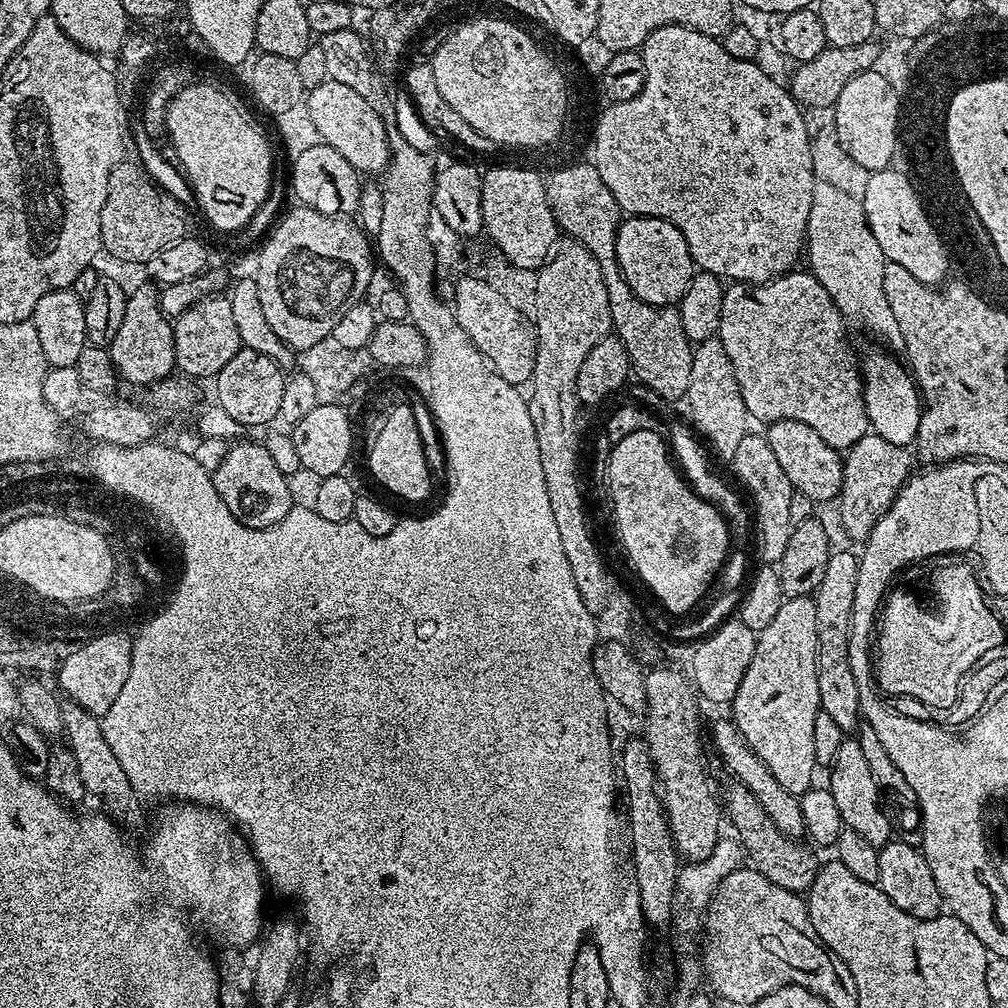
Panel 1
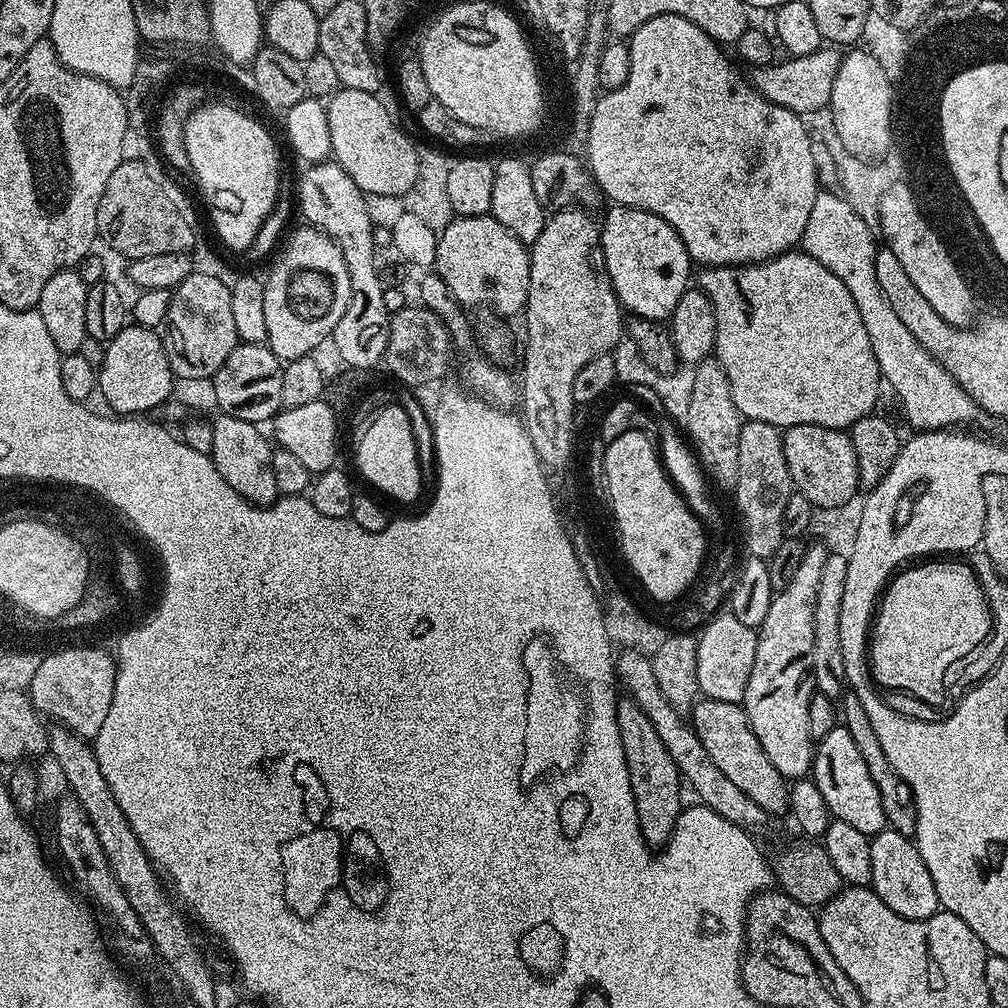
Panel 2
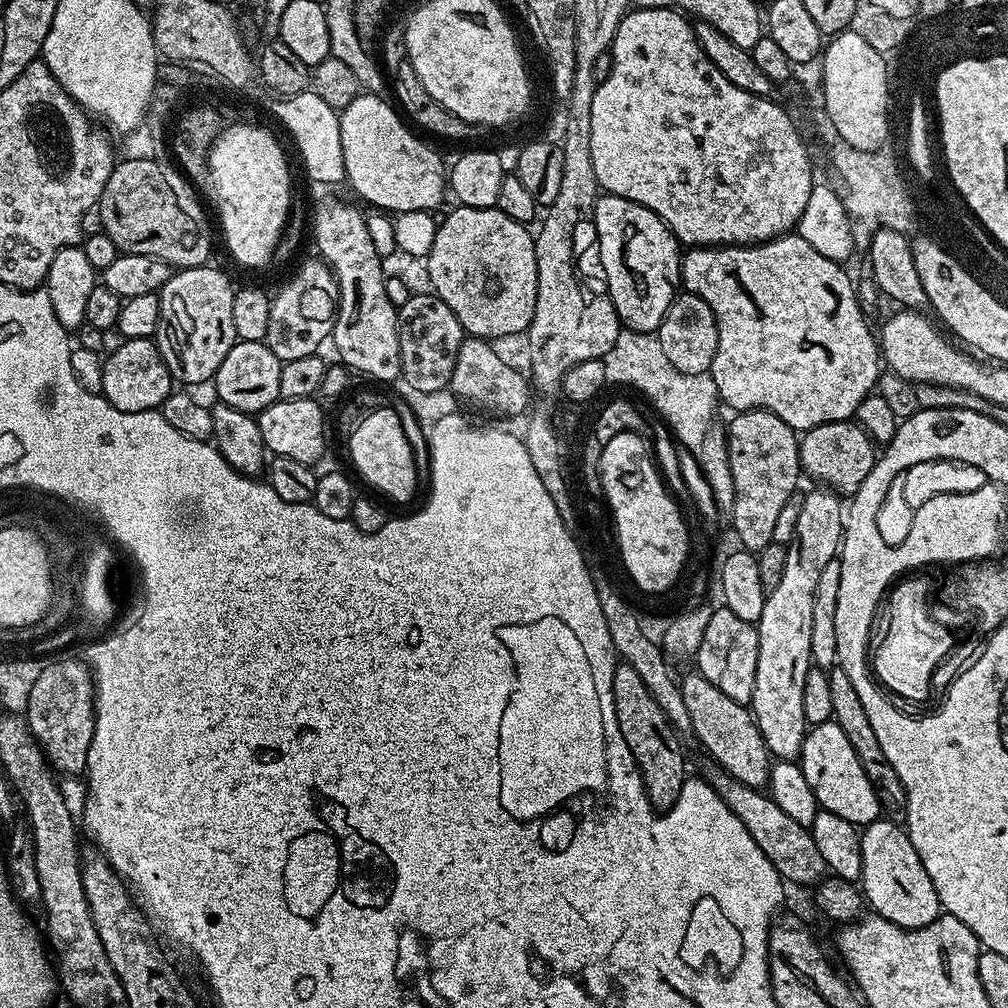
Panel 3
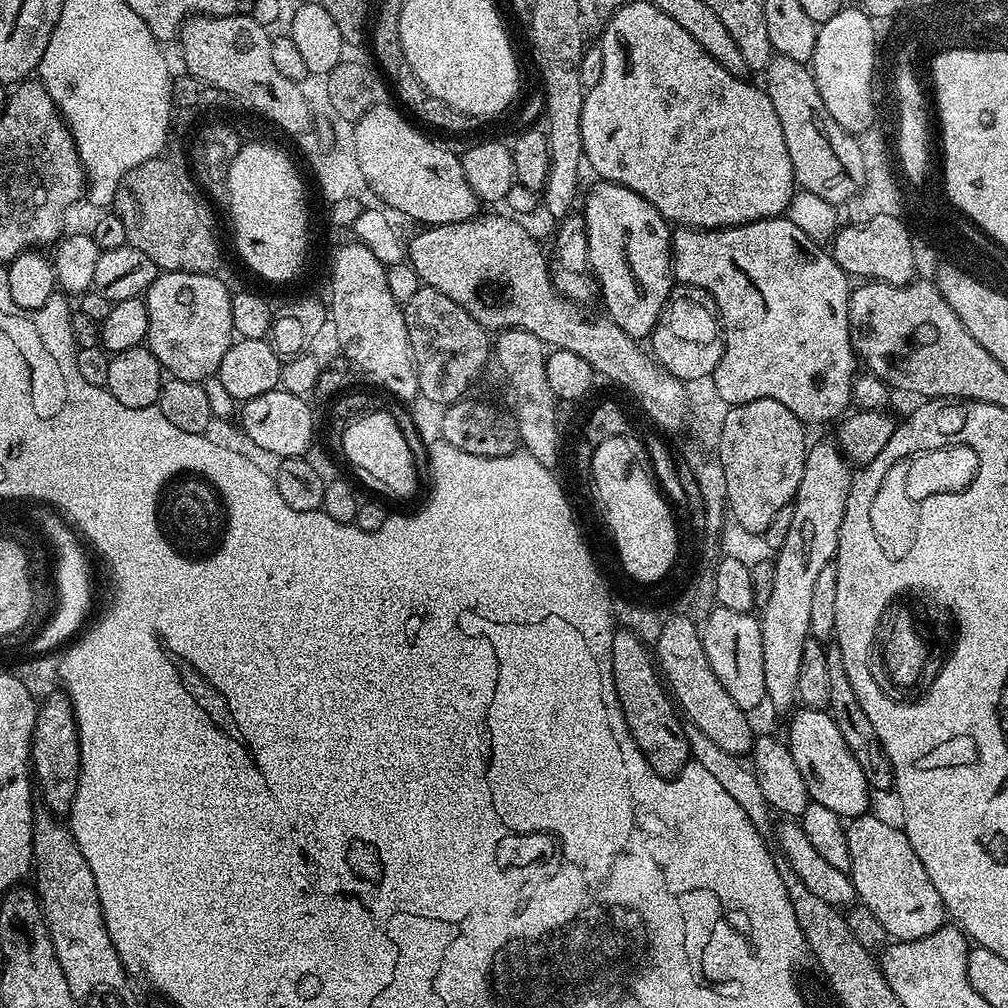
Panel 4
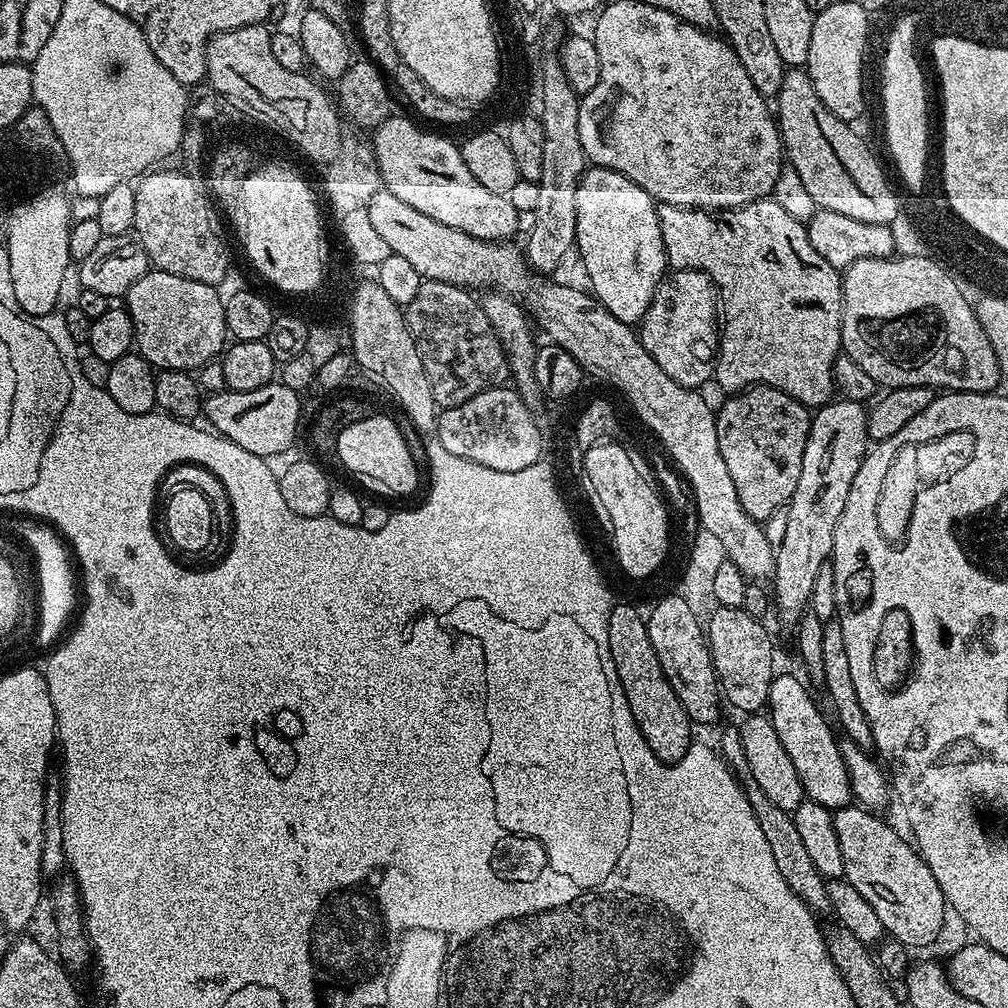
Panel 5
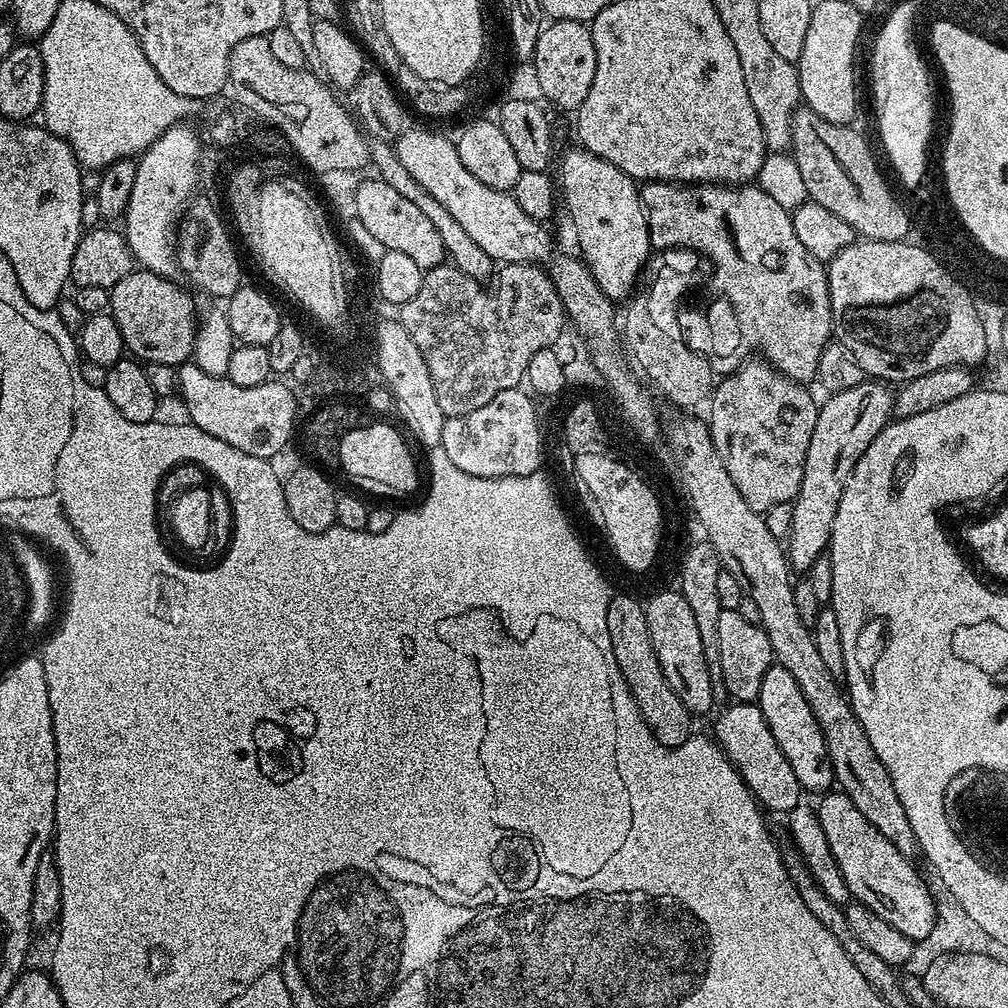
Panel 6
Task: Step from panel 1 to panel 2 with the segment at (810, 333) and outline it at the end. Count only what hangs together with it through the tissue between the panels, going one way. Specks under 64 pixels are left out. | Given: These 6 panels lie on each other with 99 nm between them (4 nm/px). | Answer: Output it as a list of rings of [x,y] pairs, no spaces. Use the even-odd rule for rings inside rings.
[[[793,250],[775,256],[772,260],[764,260],[760,264],[722,264],[705,267],[701,272],[704,273],[700,276],[698,287],[706,293],[714,306],[714,356],[726,370],[726,378],[730,382],[730,398],[734,398],[734,406],[744,420],[770,422],[781,430],[803,424],[848,430],[854,422],[858,422],[858,418],[866,418],[877,411],[876,399],[880,396],[880,388],[882,389],[882,377],[878,362],[874,358],[874,350],[870,346],[870,338],[866,335],[866,326],[862,326],[862,316],[858,314],[858,306],[854,306],[854,298],[850,298],[850,290],[846,290],[846,286],[842,286],[840,279],[834,278],[834,274],[830,274],[830,270],[822,266],[822,262],[810,258],[803,250]]]

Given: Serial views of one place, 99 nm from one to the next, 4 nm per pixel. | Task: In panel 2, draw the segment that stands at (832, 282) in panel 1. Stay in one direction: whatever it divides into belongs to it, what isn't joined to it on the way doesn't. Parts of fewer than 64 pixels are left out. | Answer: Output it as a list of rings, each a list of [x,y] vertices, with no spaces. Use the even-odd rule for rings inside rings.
[[[822,190],[814,198],[814,210],[810,210],[810,218],[806,222],[806,230],[802,241],[803,251],[807,252],[810,258],[822,262],[834,278],[840,279],[842,286],[850,290],[850,298],[854,298],[854,306],[858,306],[858,314],[862,316],[862,326],[866,326],[866,335],[870,338],[870,346],[874,350],[874,358],[880,367],[880,374],[885,385],[888,384],[896,391],[900,404],[904,407],[904,416],[912,430],[921,432],[934,432],[937,430],[952,430],[957,426],[971,426],[984,434],[996,434],[1002,428],[1002,422],[994,414],[982,410],[982,406],[954,378],[945,370],[943,365],[931,356],[927,350],[906,330],[902,318],[894,314],[894,306],[886,302],[886,294],[882,294],[882,286],[878,286],[878,274],[876,273],[876,254],[878,251],[878,240],[873,229],[858,213],[853,210],[843,196],[832,190]]]

